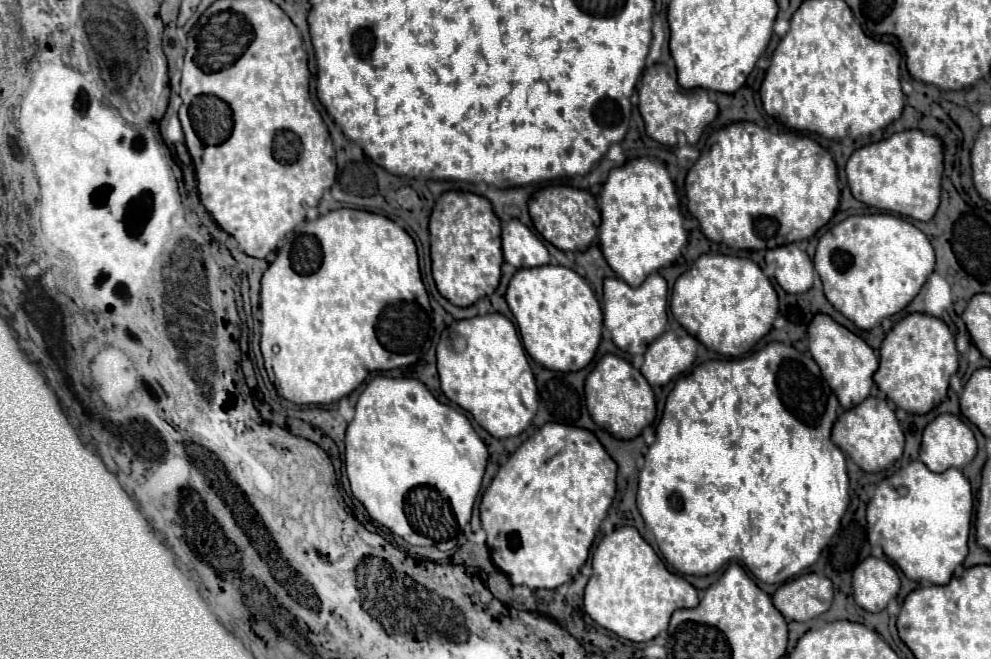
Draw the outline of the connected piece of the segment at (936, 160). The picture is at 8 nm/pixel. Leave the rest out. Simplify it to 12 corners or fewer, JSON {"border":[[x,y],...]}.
{"border":[[904,130],[856,150],[850,192],[926,222],[940,204],[942,142]]}

